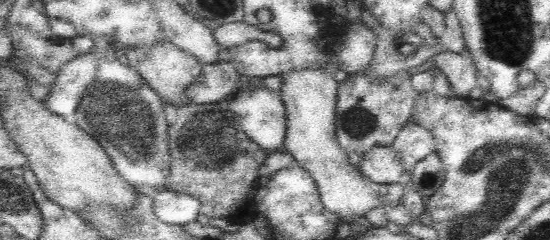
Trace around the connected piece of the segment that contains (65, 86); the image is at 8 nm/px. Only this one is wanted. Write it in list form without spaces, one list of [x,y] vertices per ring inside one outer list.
[[[94,48],[70,60],[56,74],[56,82],[50,86],[50,94],[46,96],[44,104],[54,114],[60,114],[64,118],[70,114],[76,114],[82,102],[82,96],[86,94],[86,90],[92,86],[96,78],[98,66],[100,66],[100,58]]]

